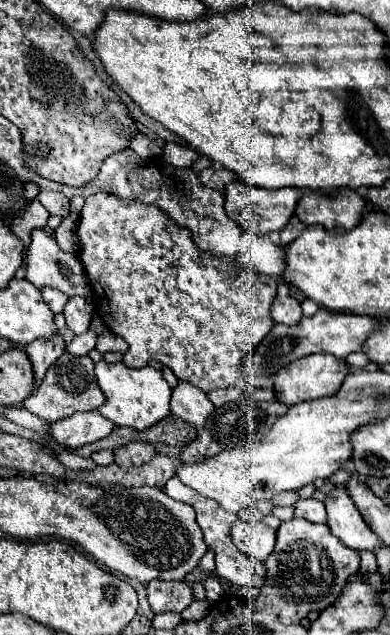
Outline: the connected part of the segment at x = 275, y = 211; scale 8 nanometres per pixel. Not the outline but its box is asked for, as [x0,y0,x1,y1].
[224,179,300,235]

